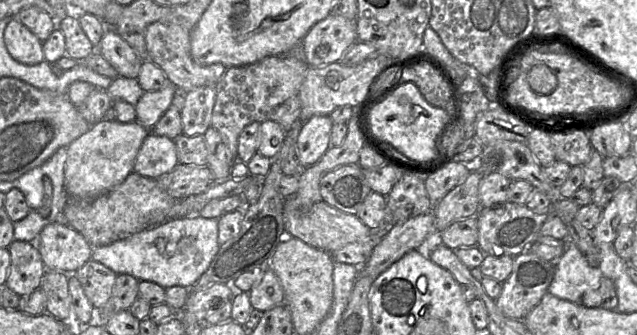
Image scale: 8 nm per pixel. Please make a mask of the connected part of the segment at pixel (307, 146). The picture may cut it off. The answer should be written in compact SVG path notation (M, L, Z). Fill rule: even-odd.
M315 115L302 124L297 138L302 169L316 164L330 148L333 124L329 115Z

